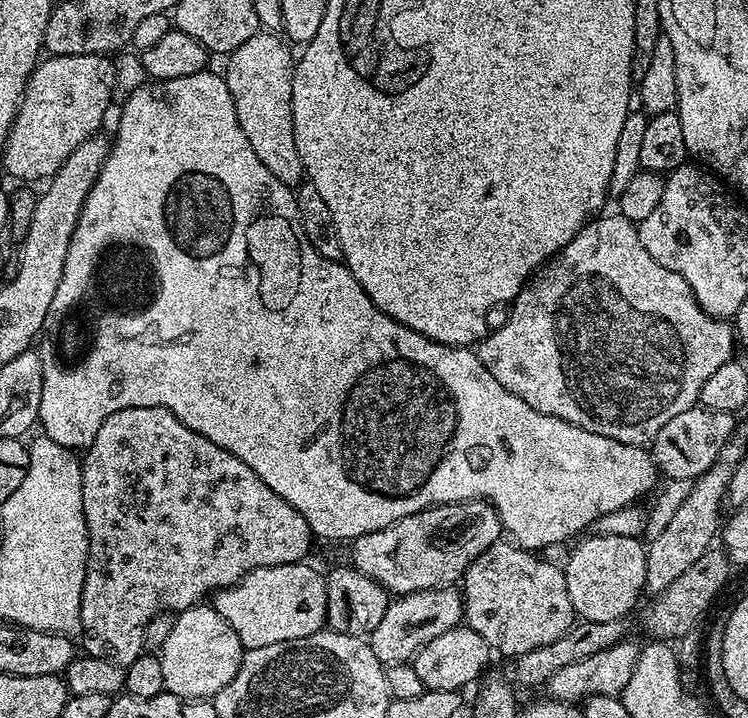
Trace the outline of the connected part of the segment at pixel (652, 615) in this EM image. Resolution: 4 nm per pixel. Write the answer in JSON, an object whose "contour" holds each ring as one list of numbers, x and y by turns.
{"contour":[[709,550,686,570,686,574,674,578,666,590,655,593,651,597,652,601,648,605,643,605,644,613,640,616,640,624,644,627,644,632,653,641,676,642,681,636,693,631,697,627,696,623,704,616,704,611,716,600,722,588,725,586,728,576,732,570,729,557,720,550]]}

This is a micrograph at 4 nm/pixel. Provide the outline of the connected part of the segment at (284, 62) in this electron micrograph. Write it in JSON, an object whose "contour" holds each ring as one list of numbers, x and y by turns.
{"contour":[[258,31,254,38,246,38,242,46,227,53,228,65,222,69,222,75,230,90,230,98,234,98,238,126,242,126,242,134,250,138,254,154,258,154,262,166,266,166,266,170,270,170,270,174,274,174,278,182,296,186,305,179,305,174,302,158,298,158,298,146,294,146,294,52,292,56,291,50,293,51,275,31]]}

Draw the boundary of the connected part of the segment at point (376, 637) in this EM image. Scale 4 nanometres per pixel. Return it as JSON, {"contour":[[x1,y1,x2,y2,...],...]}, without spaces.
{"contour":[[445,586,418,590,405,596,396,596,389,603,386,614,382,614,382,622,374,626,370,634,370,643,374,650,374,658,385,666,390,664,407,664,412,657,426,648,438,634,446,634,446,630,457,627,464,614,464,601,455,587]]}

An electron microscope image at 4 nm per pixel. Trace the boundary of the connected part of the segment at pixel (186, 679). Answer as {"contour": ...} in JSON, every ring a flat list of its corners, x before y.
{"contour":[[204,602,196,604,176,616,174,631,160,647,158,655,162,662,164,691,174,693,175,696,180,697,181,701,215,698,218,690,222,690,222,686,229,684,238,674,240,663,244,661,245,651,238,634,234,634,230,622,226,622,226,618,222,618,222,614,218,614,215,607]]}

